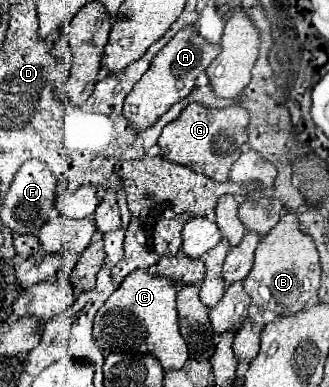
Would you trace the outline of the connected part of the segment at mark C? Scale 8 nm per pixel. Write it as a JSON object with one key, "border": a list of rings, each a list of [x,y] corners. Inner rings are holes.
{"border":[[[146,269],[132,271],[98,309],[94,319],[94,337],[104,355],[118,351],[140,351],[158,357],[166,371],[180,369],[188,359],[188,347],[180,335],[176,287],[172,285],[172,279],[152,275]]]}

